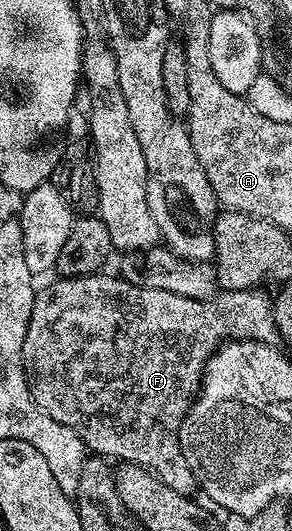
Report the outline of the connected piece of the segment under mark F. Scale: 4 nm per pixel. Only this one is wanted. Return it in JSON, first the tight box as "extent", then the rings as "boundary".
{"extent":[23,274,276,496],"boundary":[[[107,274],[78,275],[75,279],[59,277],[56,278],[56,283],[51,283],[48,287],[40,286],[36,290],[33,313],[29,317],[29,325],[25,329],[25,345],[23,346],[23,369],[27,372],[28,383],[31,384],[31,395],[35,398],[35,404],[49,417],[53,417],[53,421],[76,431],[88,452],[102,457],[112,455],[115,461],[136,463],[138,467],[143,467],[146,471],[152,472],[162,483],[169,485],[169,489],[190,496],[191,490],[194,492],[197,484],[195,478],[191,475],[185,457],[179,451],[179,426],[187,416],[187,410],[191,407],[193,397],[199,394],[203,379],[203,368],[207,366],[207,360],[215,353],[217,346],[222,341],[270,340],[272,338],[270,335],[276,334],[272,300],[270,298],[267,300],[262,295],[264,292],[259,289],[220,290],[214,299],[190,299],[189,297],[181,297],[177,293],[165,293],[165,289],[138,287],[129,281],[125,281],[122,277]]]}

